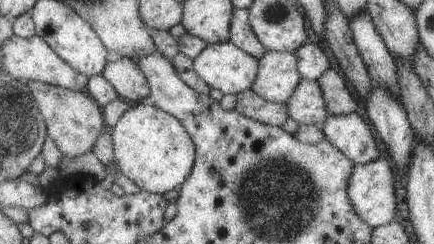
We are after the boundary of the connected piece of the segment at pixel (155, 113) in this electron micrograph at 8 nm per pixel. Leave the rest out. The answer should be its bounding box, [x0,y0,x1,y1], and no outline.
[109,103,196,194]

